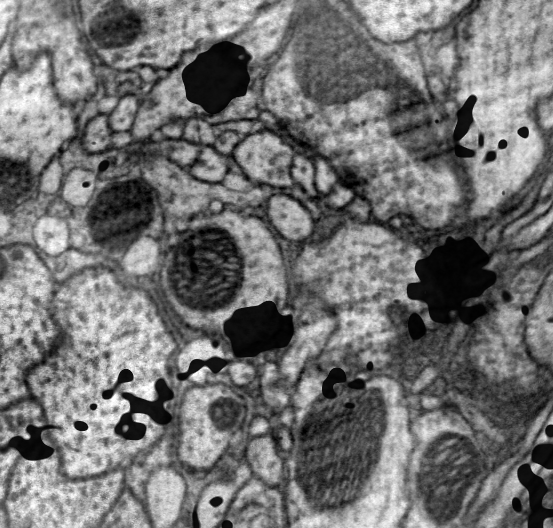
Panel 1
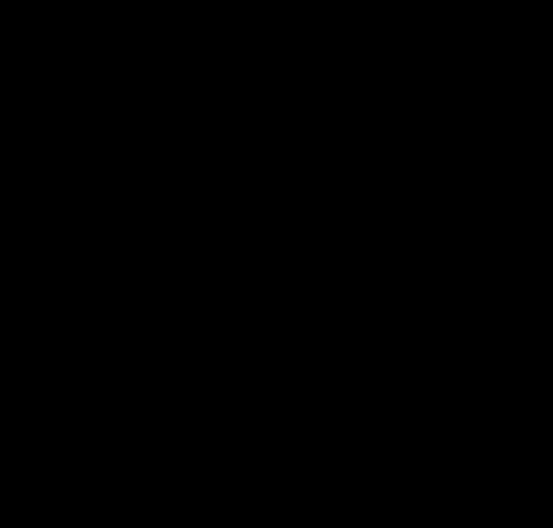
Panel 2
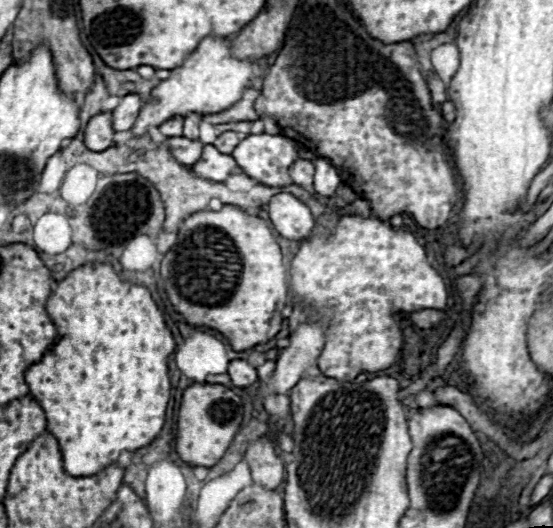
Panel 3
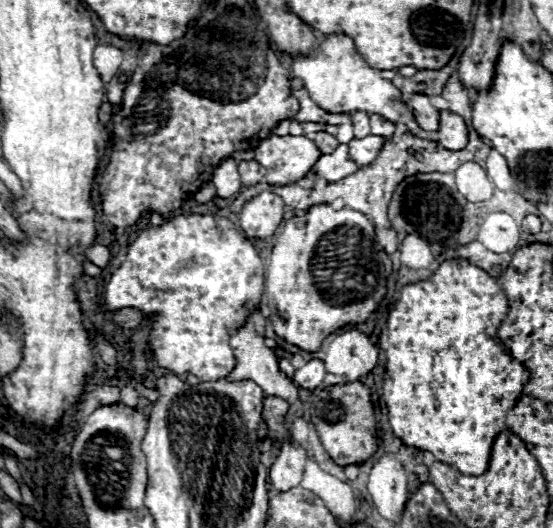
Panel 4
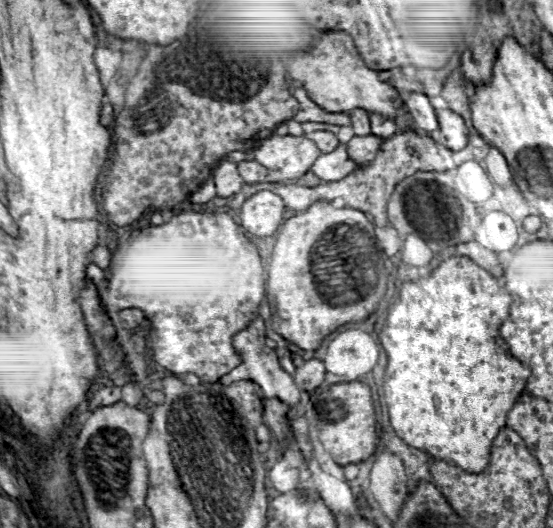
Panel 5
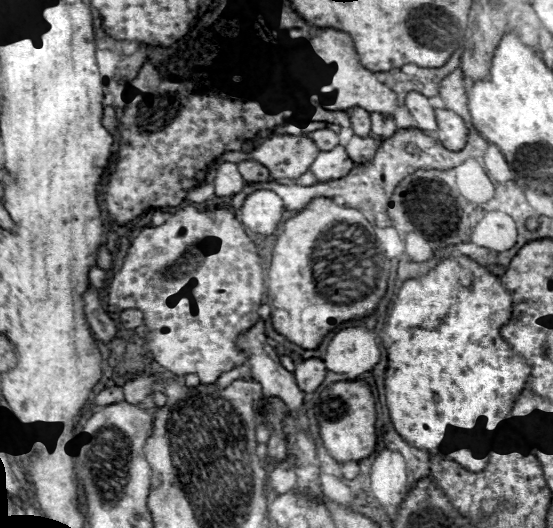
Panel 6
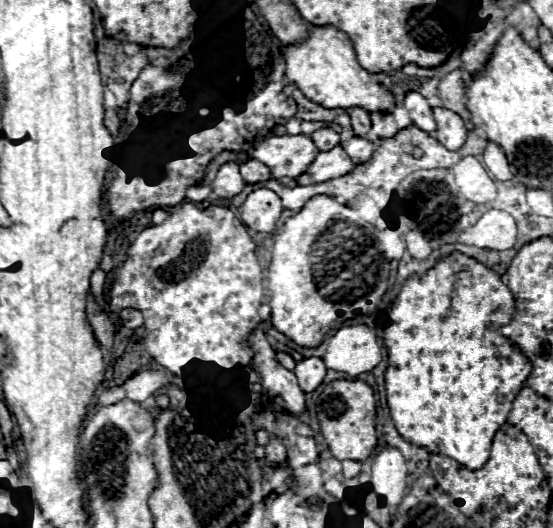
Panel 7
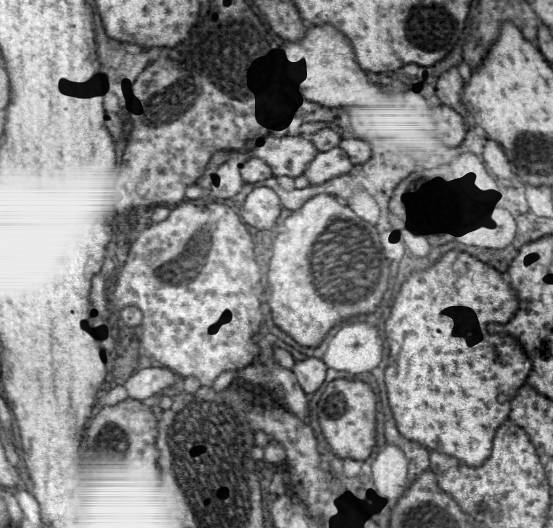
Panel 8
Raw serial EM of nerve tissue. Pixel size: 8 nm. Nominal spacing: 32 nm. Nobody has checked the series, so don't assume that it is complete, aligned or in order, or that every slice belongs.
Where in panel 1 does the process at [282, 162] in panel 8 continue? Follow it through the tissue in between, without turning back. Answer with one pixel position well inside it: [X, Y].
[265, 158]

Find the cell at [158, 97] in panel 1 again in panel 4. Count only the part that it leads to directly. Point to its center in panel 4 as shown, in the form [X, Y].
[339, 80]

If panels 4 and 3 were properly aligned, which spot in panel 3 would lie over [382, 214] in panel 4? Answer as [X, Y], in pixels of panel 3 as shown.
[170, 214]

